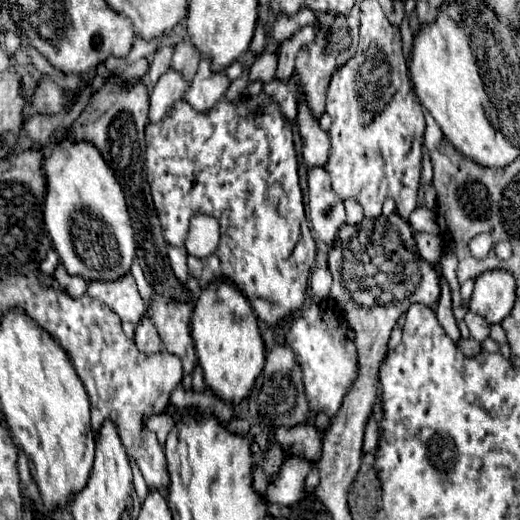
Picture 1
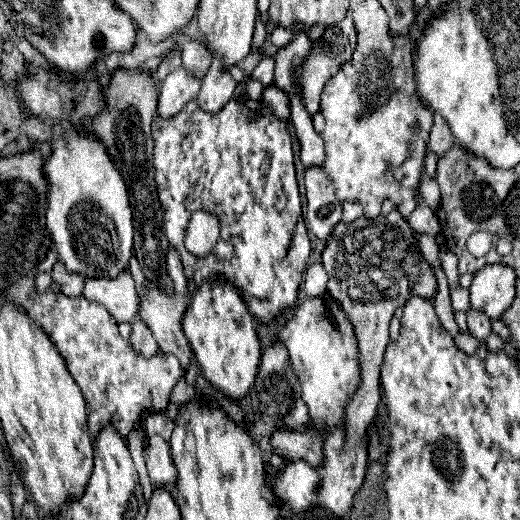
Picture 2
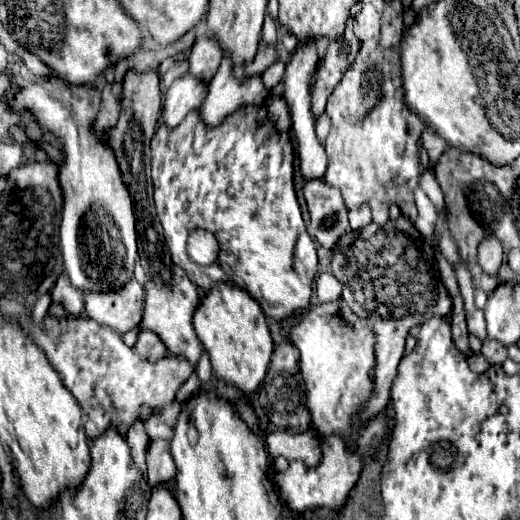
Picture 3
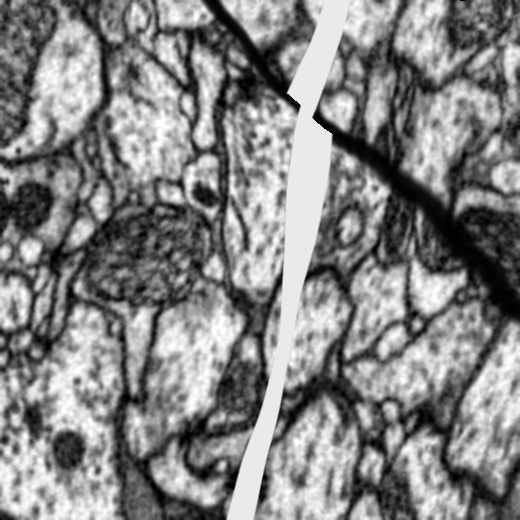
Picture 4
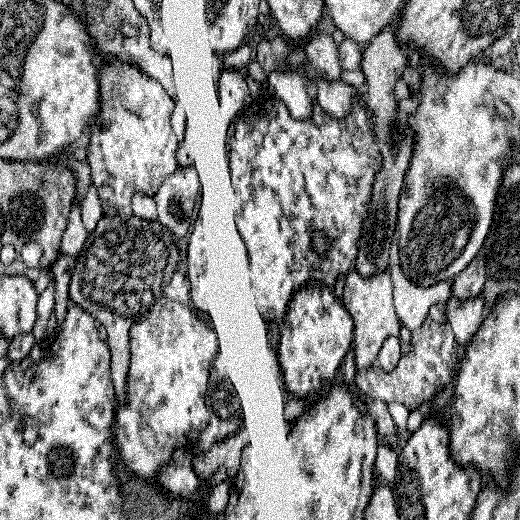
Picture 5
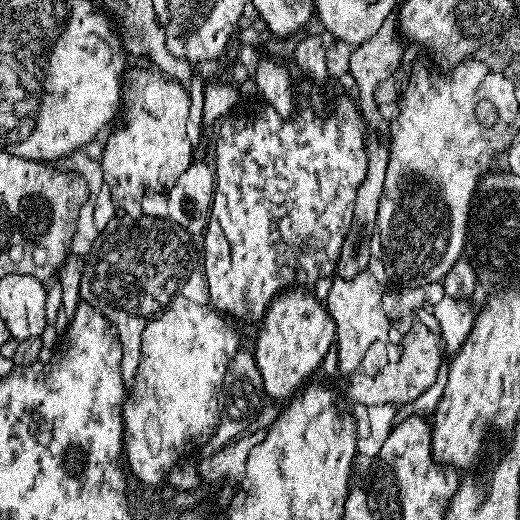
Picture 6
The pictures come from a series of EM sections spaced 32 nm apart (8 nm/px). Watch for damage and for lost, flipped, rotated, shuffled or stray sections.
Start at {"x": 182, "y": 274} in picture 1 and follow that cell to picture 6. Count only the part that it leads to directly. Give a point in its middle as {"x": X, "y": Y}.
{"x": 355, "y": 305}

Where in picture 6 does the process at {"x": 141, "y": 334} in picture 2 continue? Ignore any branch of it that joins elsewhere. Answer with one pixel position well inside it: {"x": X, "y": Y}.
{"x": 375, "y": 358}

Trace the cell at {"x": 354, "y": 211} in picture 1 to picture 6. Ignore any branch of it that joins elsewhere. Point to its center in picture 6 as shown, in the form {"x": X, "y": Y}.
{"x": 152, "y": 204}

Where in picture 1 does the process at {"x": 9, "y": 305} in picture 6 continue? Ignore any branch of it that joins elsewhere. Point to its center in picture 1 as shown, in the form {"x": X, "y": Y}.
{"x": 494, "y": 295}

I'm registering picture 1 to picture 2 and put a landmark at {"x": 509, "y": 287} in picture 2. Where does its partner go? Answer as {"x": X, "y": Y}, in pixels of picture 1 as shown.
{"x": 511, "y": 295}

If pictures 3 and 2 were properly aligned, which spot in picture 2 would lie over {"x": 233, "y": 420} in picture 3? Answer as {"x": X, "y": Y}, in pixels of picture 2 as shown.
{"x": 228, "y": 424}

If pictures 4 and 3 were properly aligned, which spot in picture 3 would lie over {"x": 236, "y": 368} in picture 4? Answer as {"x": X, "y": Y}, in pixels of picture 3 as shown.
{"x": 294, "y": 376}

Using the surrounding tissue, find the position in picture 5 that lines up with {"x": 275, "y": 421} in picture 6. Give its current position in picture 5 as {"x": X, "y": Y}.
{"x": 295, "y": 419}

